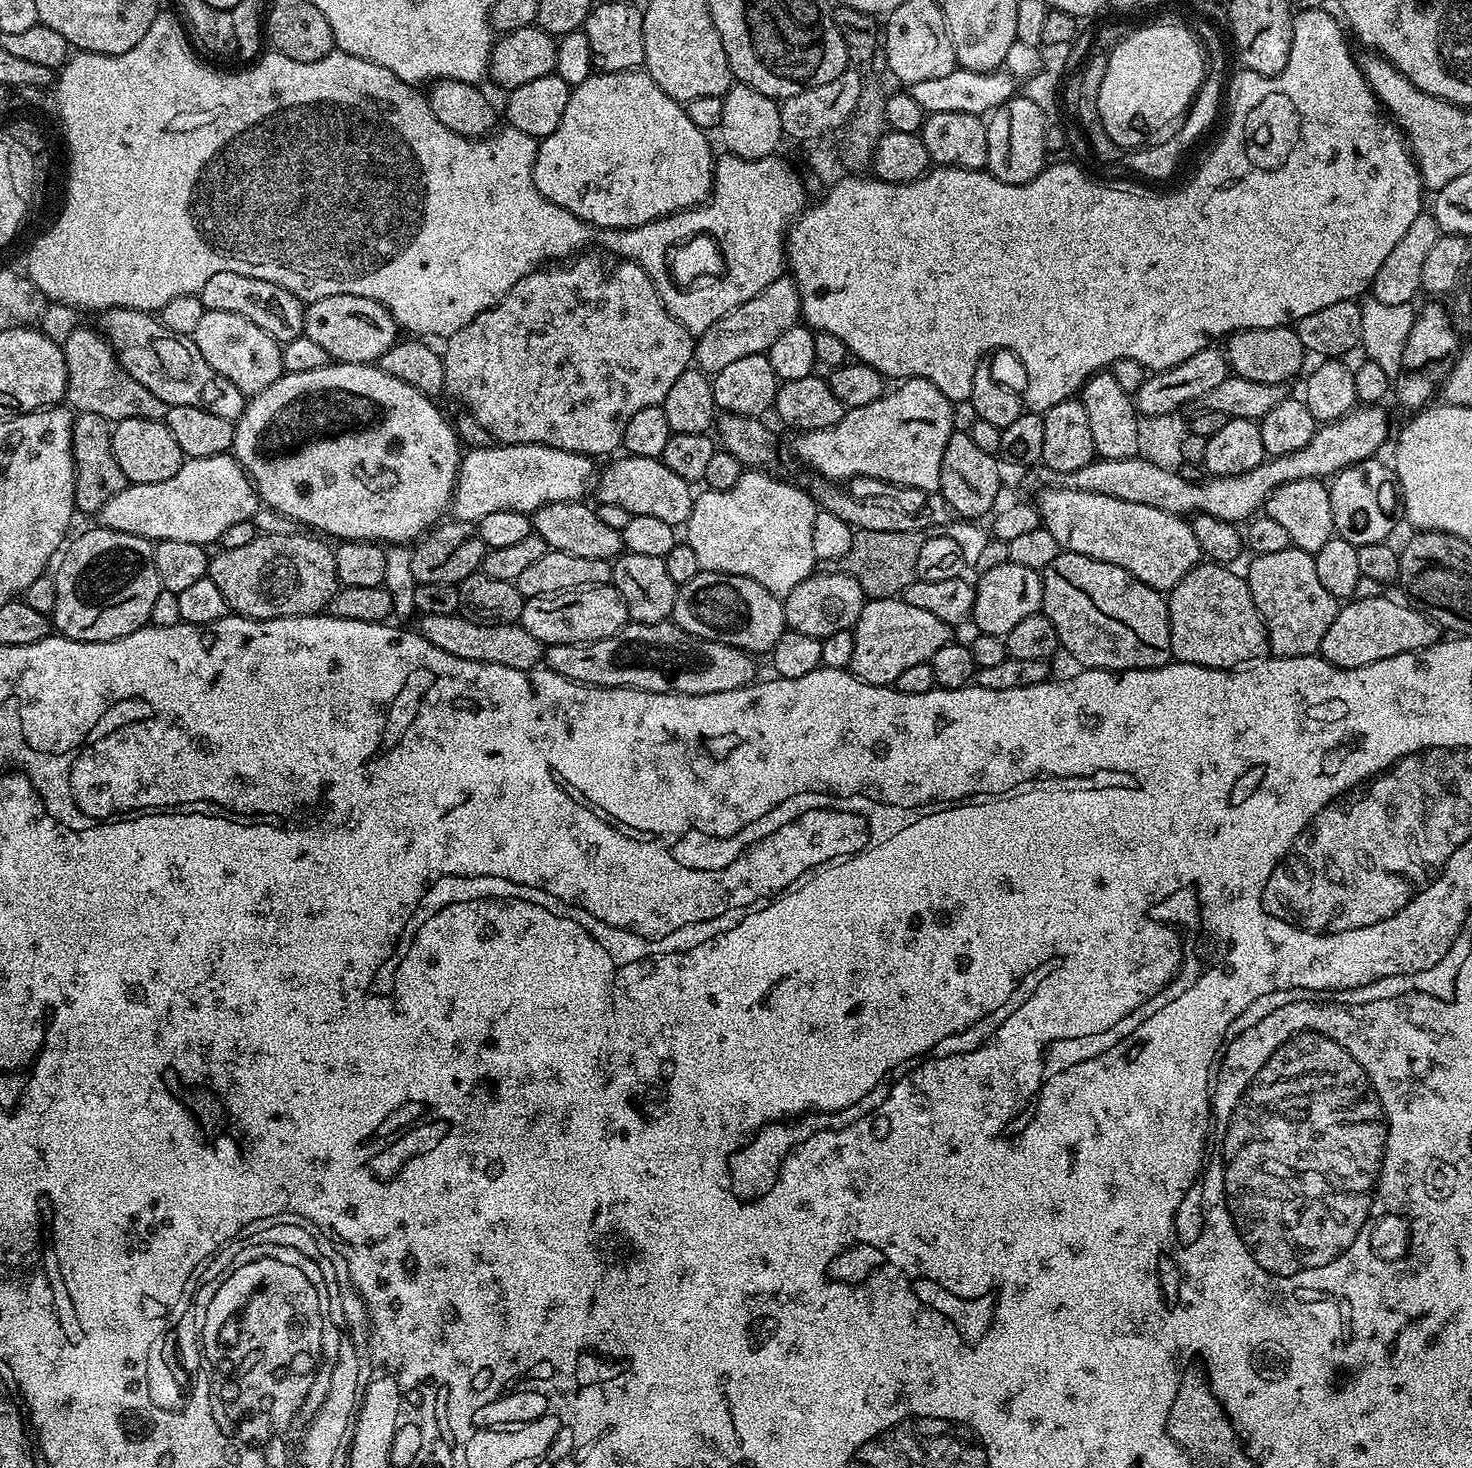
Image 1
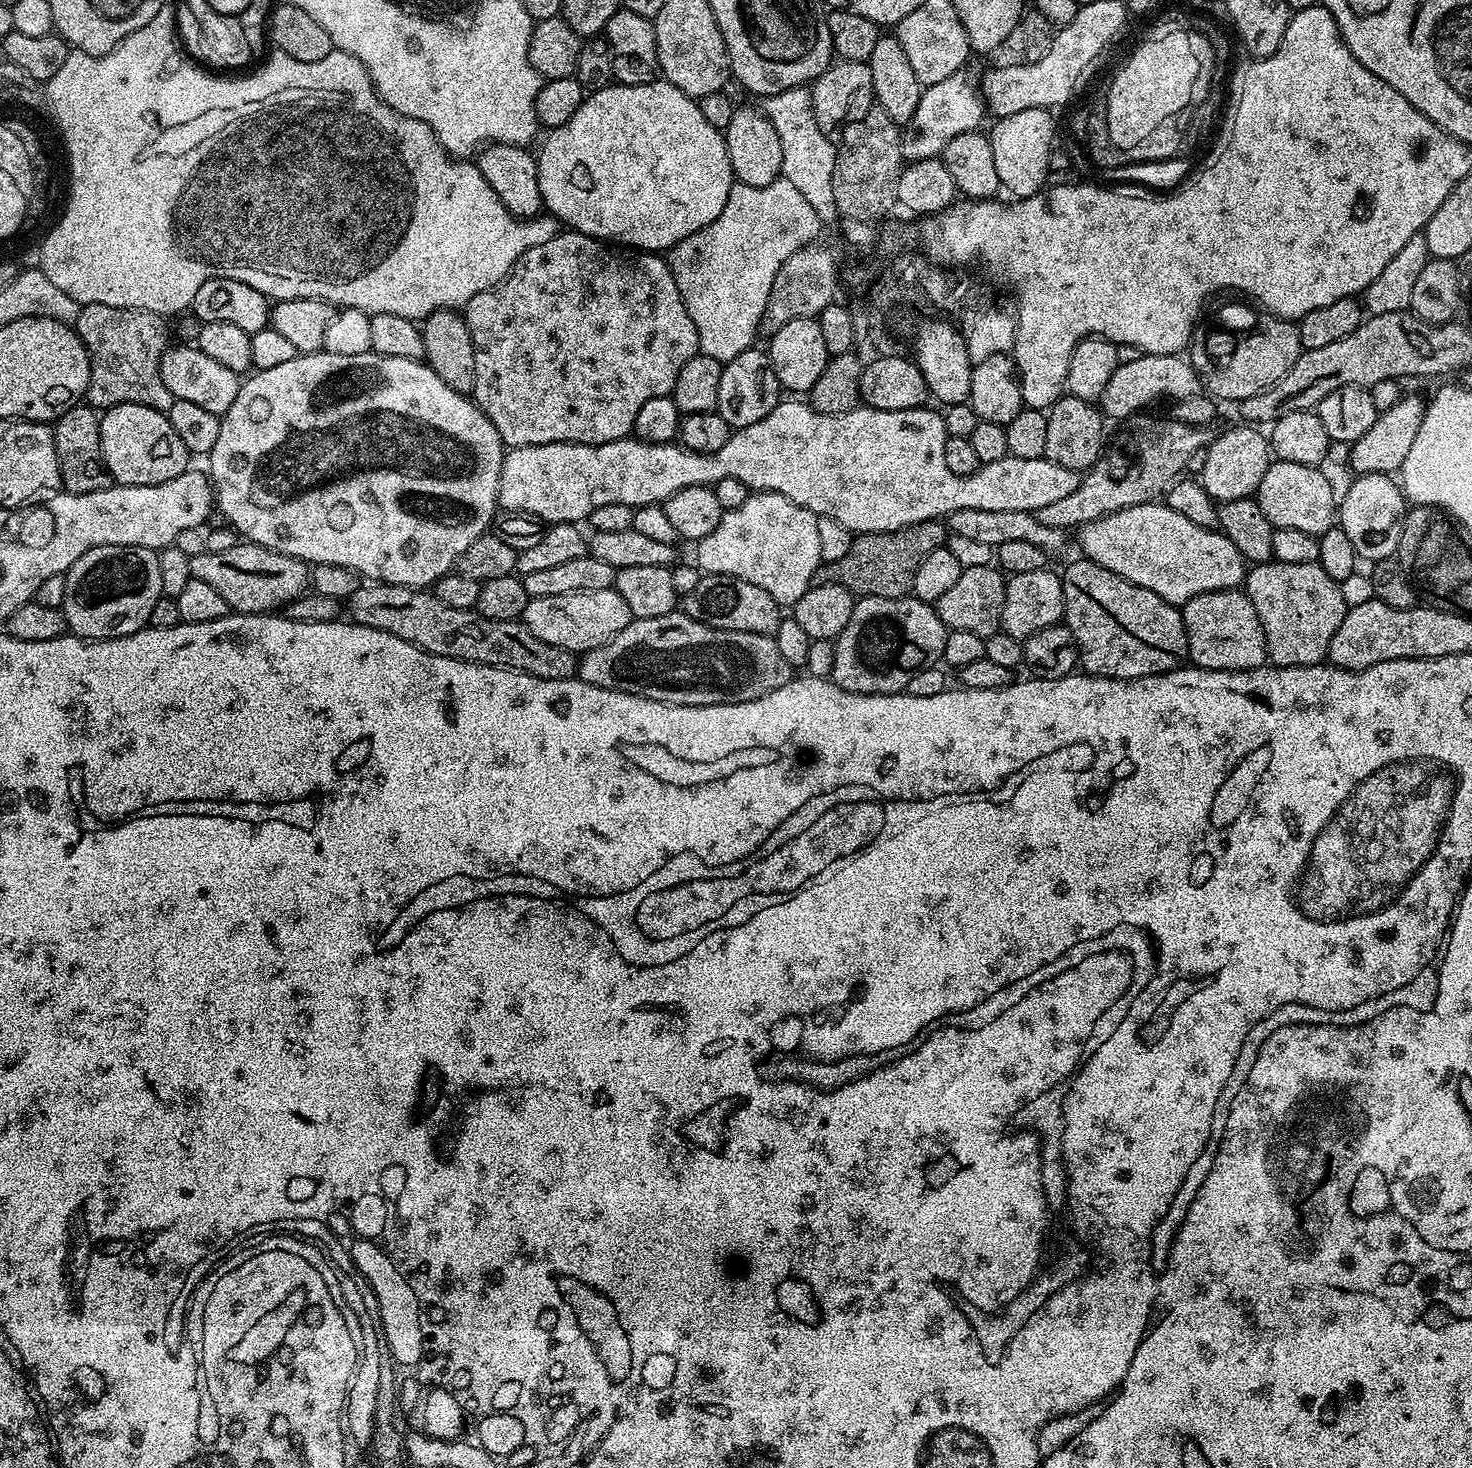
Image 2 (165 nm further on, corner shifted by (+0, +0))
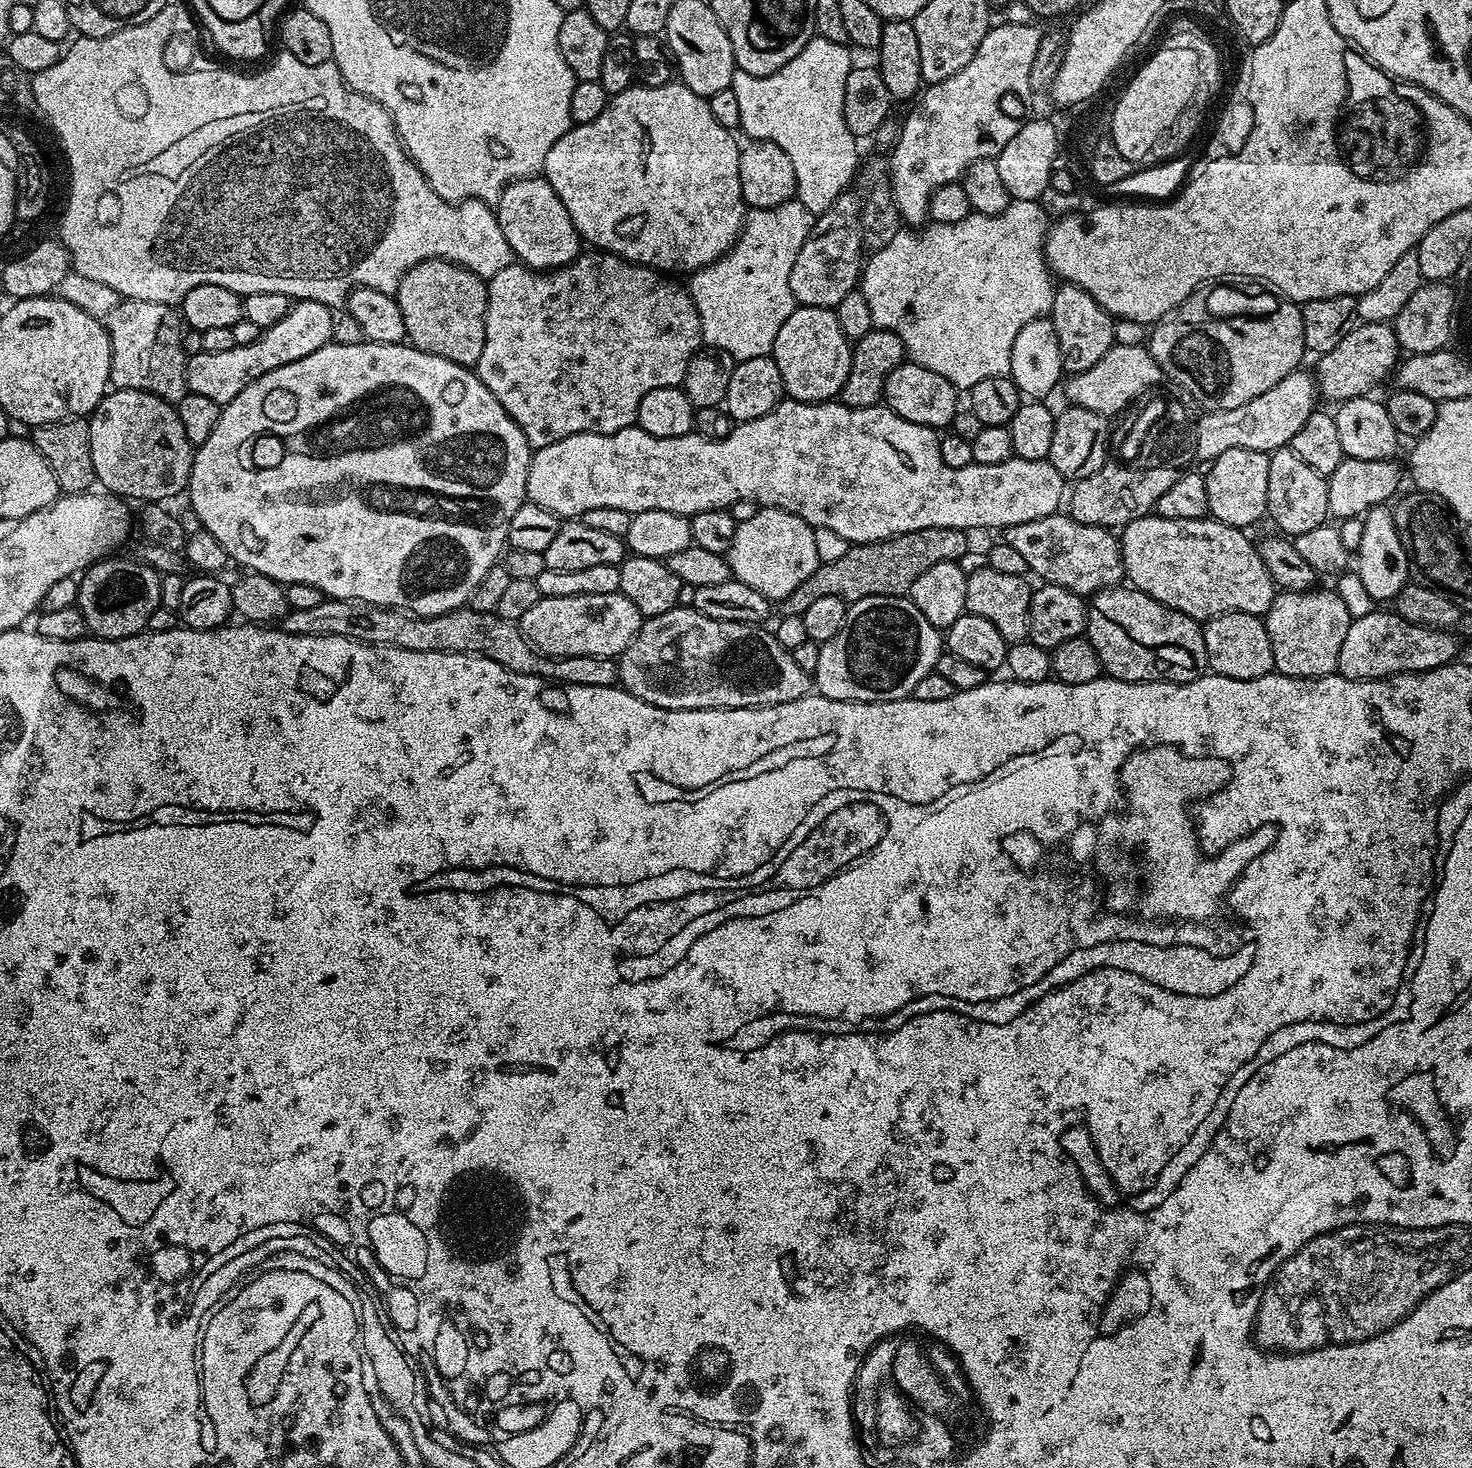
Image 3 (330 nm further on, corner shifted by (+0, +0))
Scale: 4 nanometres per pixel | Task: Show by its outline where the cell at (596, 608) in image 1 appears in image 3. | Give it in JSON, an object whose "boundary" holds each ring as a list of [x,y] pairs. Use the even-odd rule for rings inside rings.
{"boundary":[[[621,592],[581,596],[541,596],[519,620],[520,633],[544,656],[618,658],[634,642],[642,623],[638,606]]]}

